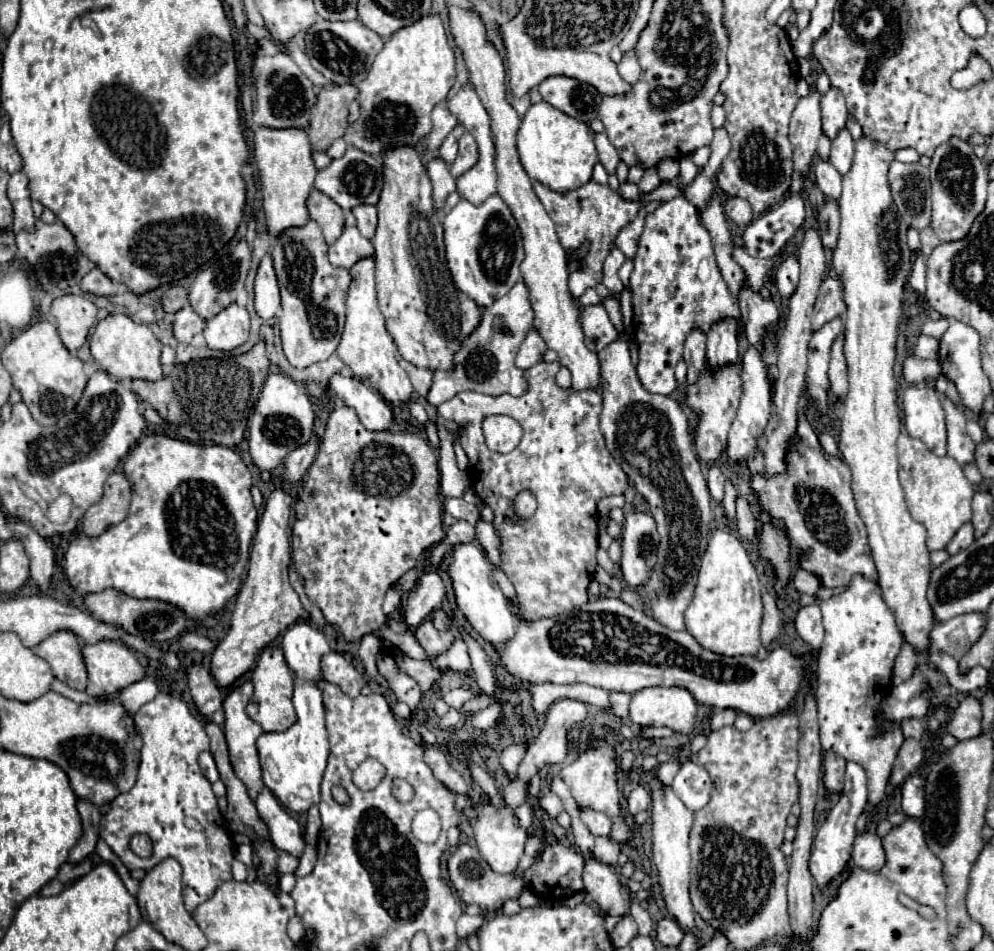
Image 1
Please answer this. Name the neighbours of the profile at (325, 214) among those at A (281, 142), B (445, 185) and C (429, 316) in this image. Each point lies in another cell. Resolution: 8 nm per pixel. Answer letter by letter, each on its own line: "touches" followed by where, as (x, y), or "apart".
A: touches (306, 204)
B: apart
C: apart

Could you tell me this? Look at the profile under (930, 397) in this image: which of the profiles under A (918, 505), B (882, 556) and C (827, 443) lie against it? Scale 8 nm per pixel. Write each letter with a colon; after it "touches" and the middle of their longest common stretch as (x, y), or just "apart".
A: touches (923, 443)
B: touches (901, 418)
C: apart

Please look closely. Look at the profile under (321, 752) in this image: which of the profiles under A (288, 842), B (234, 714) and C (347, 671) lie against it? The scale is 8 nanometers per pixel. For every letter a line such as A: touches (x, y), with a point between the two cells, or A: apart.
A: touches (278, 800)
B: touches (255, 743)
C: touches (320, 663)

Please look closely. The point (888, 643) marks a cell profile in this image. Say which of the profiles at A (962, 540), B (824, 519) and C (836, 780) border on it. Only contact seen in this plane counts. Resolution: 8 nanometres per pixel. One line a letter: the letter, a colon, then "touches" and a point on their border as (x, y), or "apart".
A: apart
B: touches (863, 577)
C: touches (837, 754)

